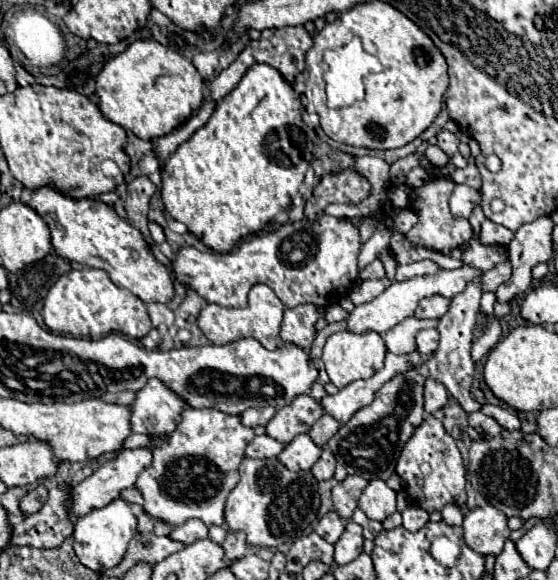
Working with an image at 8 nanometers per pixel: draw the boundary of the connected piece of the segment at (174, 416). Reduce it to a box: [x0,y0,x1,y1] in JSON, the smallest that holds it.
[131,379,189,433]

